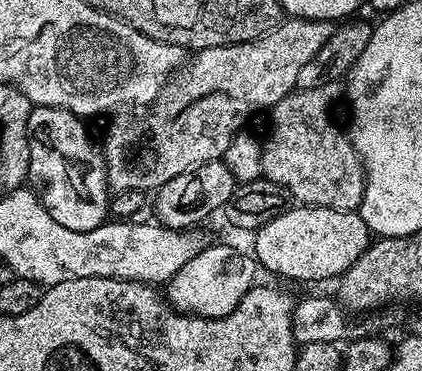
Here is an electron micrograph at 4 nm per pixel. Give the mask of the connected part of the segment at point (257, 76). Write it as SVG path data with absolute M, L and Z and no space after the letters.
M288 18L273 32L267 32L257 40L199 49L193 55L196 57L193 58L192 65L190 60L187 67L175 77L176 85L174 80L171 86L165 87L160 97L153 100L147 109L148 132L143 132L140 128L132 128L128 132L127 126L120 120L114 121L109 126L108 133L104 136L104 144L102 140L109 189L113 193L135 188L155 190L170 182L170 178L178 178L178 174L186 174L186 170L194 170L206 162L221 159L226 146L230 146L237 132L247 125L244 123L255 112L260 112L263 108L264 111L271 110L282 98L286 98L286 94L294 91L302 66L306 66L306 62L310 62L310 58L314 58L314 54L318 54L322 46L326 46L326 38L330 38L333 27L333 21L330 20Z

